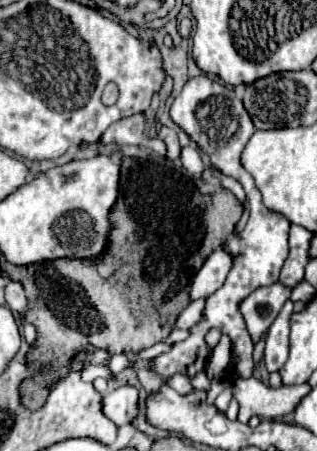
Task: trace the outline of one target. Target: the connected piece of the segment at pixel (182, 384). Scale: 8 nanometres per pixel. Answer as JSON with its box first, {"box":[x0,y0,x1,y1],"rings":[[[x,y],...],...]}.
{"box":[167,374,191,394],"rings":[[[173,374],[173,378],[169,378],[167,380],[167,384],[173,388],[173,390],[177,390],[179,394],[187,394],[187,392],[191,392],[191,380],[189,378],[185,378],[183,374]]]}

